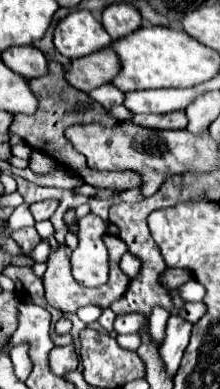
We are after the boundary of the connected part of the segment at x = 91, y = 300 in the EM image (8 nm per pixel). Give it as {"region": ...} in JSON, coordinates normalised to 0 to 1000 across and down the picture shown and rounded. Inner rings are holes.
{"region":[[[486,602],[486,638],[495,638],[495,653],[505,653],[505,699],[495,699],[495,725],[477,735],[450,735],[450,740],[395,740],[377,730],[359,730],[350,720],[332,720],[332,704],[323,704],[323,679],[314,679],[314,643],[305,638],[259,638],[241,643],[241,674],[232,674],[232,653],[223,653],[223,668],[214,668],[214,699],[195,710],[195,735],[205,735],[205,766],[214,776],[277,797],[277,802],[350,802],[359,792],[377,787],[450,787],[450,792],[495,792],[514,781],[514,771],[541,771],[586,730],[595,730],[595,710],[577,710],[568,699],[550,699],[541,689],[541,674],[550,674],[550,658],[577,648],[577,627],[514,607],[514,602]]]}

